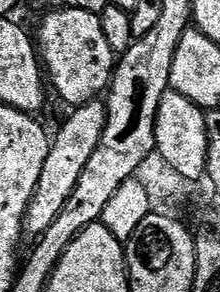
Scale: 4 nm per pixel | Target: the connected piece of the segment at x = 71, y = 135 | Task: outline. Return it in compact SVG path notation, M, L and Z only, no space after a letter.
M102 98L91 99L79 107L71 107L71 116L59 127L59 132L54 132L49 149L49 157L45 157L45 165L41 165L41 178L37 181L37 189L27 206L23 218L23 229L28 236L38 237L57 221L57 213L65 209L65 201L77 189L77 180L85 165L89 165L89 157L93 157L93 149L101 141L101 133L105 131L107 120L107 104Z

